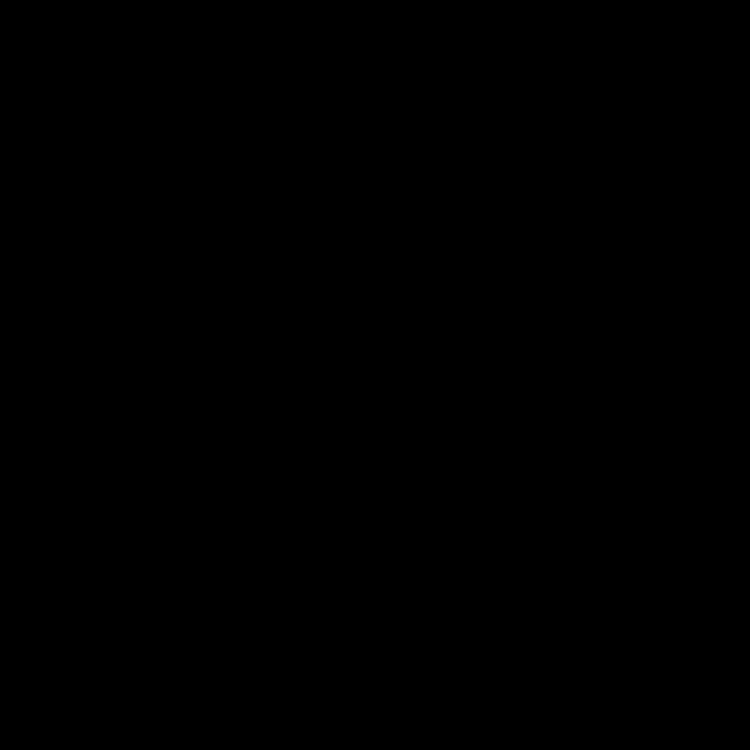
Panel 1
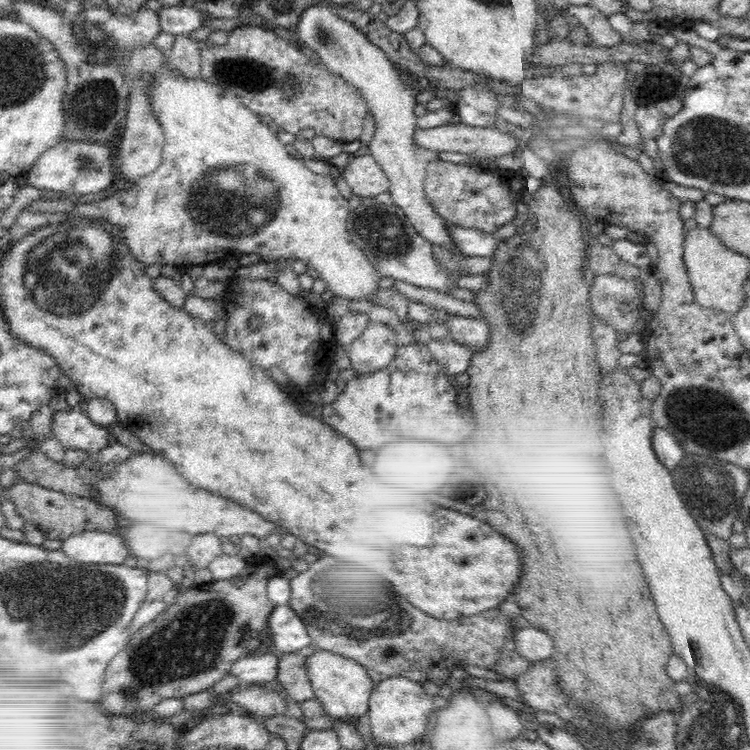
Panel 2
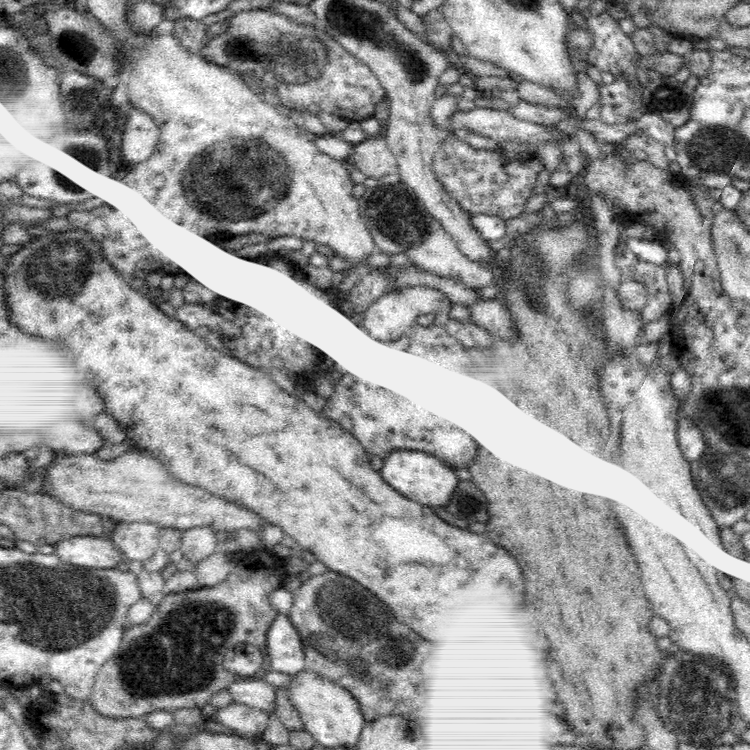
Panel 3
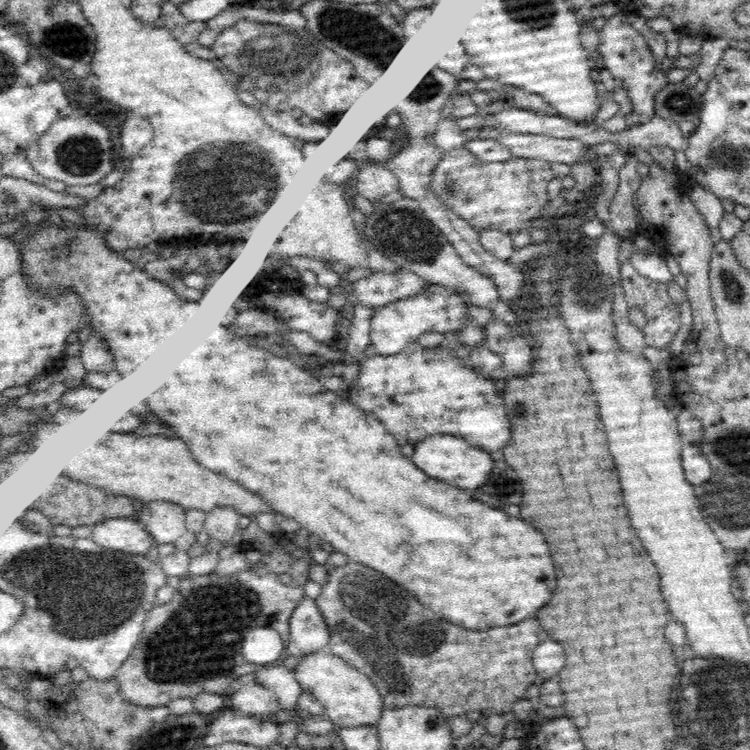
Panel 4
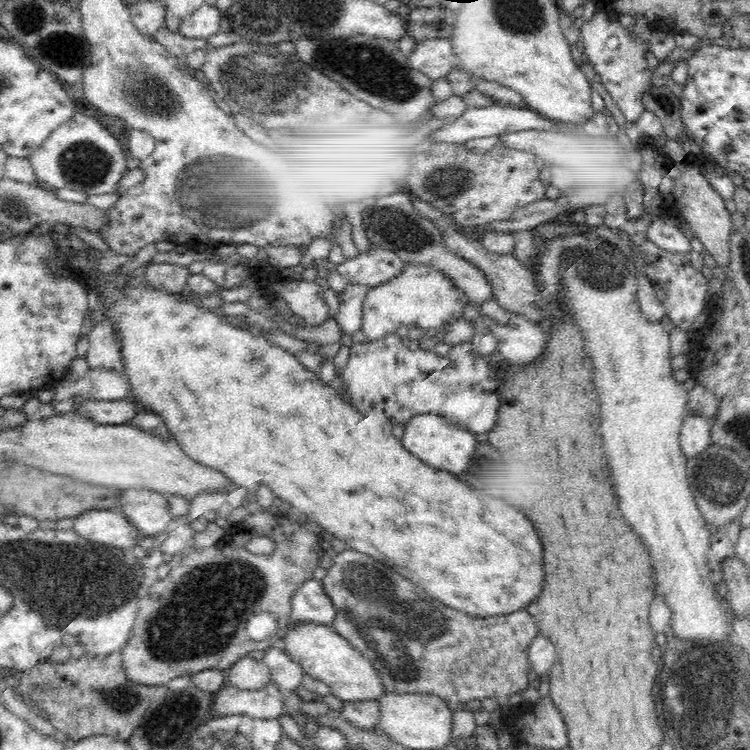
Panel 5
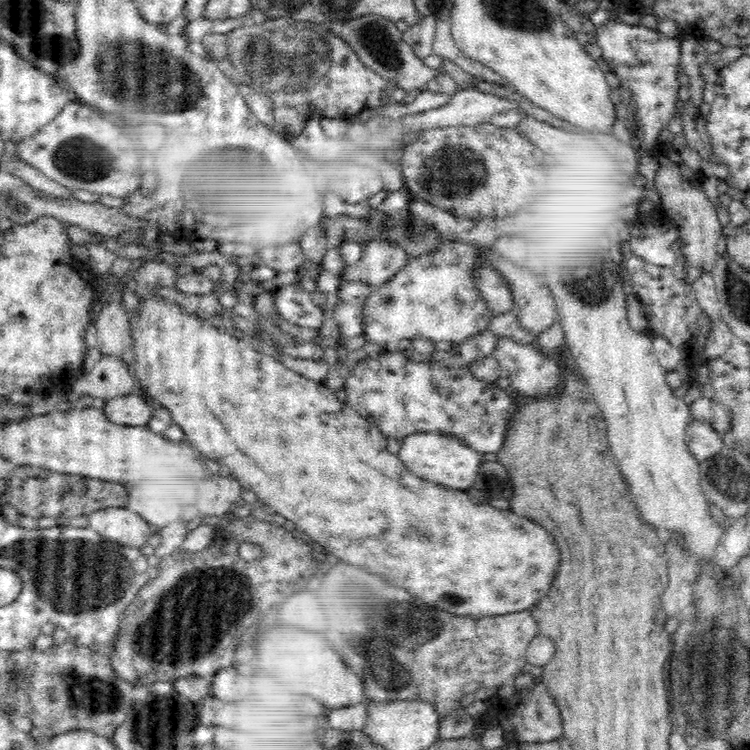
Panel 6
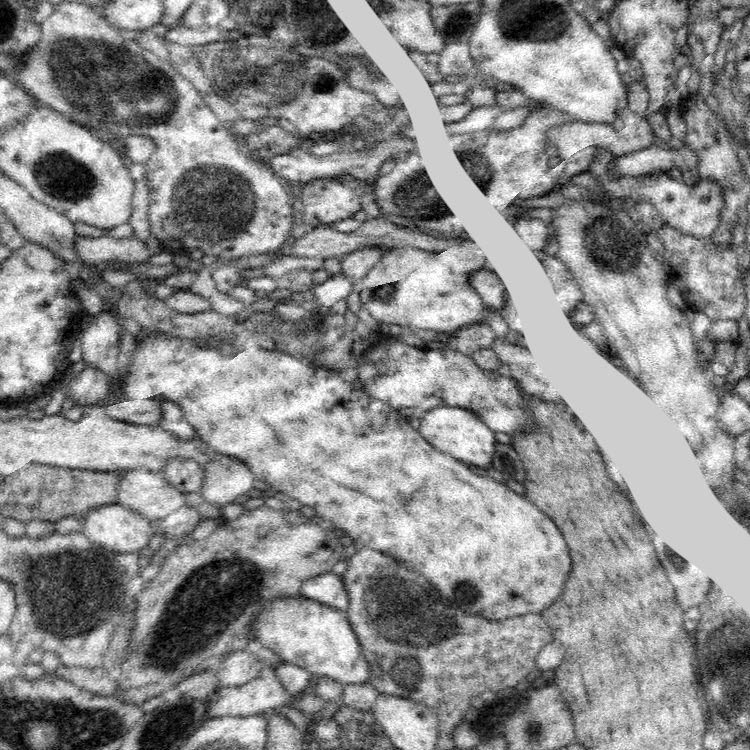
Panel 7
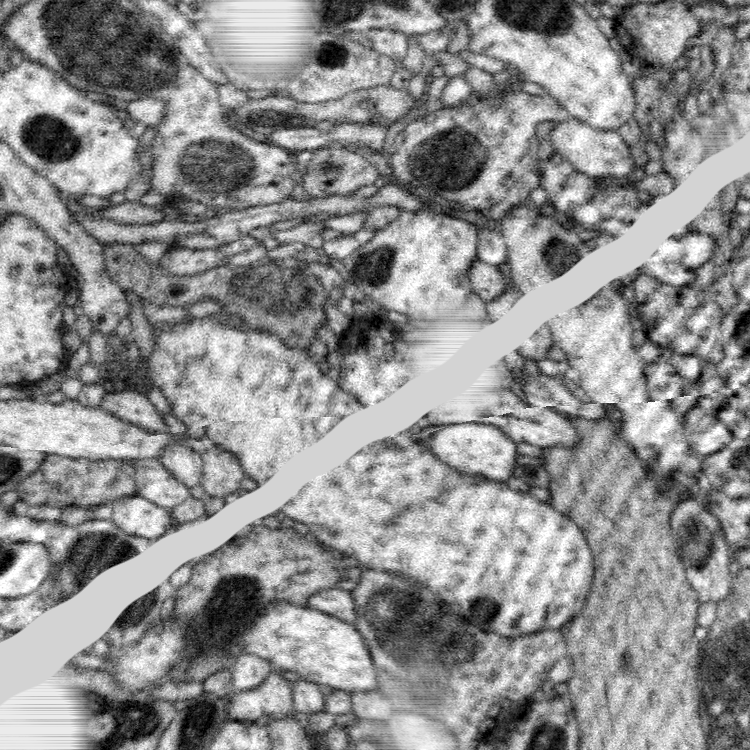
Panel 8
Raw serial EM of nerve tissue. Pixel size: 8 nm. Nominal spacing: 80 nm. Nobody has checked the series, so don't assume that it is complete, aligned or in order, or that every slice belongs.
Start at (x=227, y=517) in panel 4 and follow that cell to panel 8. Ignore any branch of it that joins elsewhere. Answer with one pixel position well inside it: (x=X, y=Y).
(x=221, y=474)

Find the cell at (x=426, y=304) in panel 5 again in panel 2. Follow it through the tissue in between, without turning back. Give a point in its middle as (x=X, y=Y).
(x=376, y=349)

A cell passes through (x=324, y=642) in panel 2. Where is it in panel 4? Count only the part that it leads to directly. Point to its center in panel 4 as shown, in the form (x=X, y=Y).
(x=413, y=657)

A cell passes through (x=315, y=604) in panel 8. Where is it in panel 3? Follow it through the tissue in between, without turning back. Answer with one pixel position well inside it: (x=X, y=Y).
(x=284, y=648)

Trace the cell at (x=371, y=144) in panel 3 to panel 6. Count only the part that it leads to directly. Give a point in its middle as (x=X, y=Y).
(x=353, y=183)

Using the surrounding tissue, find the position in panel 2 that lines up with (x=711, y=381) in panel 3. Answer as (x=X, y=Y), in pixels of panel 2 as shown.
(x=689, y=386)

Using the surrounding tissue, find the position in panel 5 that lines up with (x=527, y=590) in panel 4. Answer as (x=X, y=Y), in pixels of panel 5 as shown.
(x=513, y=577)

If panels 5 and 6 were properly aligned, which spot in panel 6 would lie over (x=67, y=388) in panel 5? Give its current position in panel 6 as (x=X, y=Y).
(x=79, y=387)

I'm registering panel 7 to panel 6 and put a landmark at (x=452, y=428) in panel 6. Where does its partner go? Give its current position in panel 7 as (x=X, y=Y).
(x=461, y=404)

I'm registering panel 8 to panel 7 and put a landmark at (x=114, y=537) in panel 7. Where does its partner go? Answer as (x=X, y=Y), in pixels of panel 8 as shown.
(x=132, y=523)

